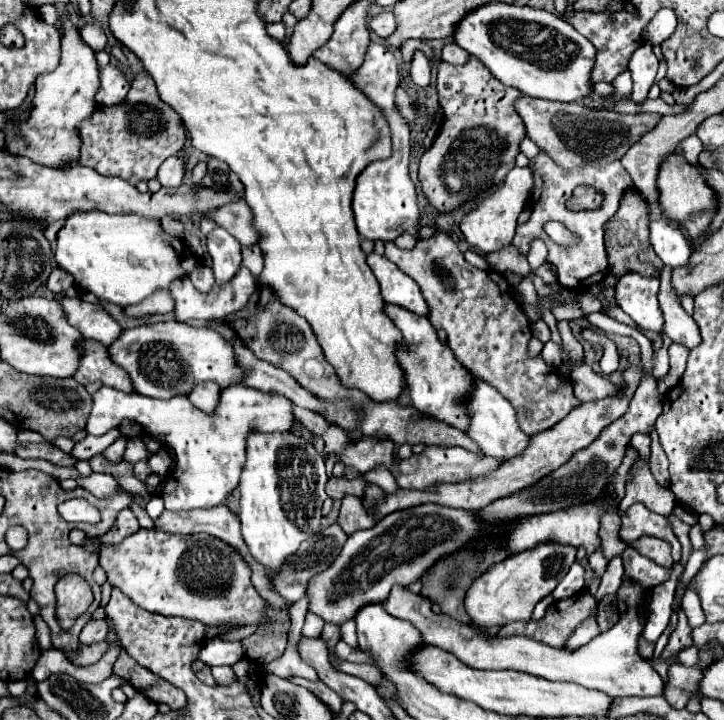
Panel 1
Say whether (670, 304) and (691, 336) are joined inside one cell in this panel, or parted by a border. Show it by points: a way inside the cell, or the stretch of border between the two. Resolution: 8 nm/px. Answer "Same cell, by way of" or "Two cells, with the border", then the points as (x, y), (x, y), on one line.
Same cell, by way of (683, 320)

